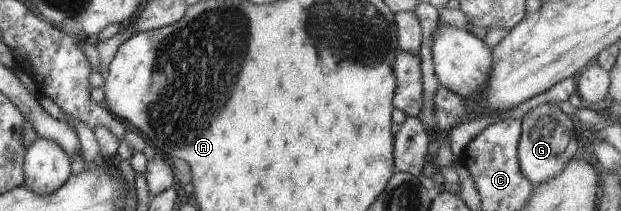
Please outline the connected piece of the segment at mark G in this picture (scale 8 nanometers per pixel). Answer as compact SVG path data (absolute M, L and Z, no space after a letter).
M543 103L529 109L520 119L521 131L518 141L518 164L524 178L533 185L556 176L563 171L567 162L581 154L577 133L569 116L557 103Z

